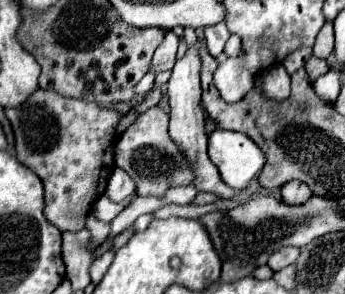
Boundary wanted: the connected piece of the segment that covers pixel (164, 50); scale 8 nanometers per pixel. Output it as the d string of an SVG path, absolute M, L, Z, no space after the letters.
M169 30L165 34L165 40L161 42L161 46L155 50L155 56L153 56L153 62L151 62L151 72L153 74L159 74L163 70L173 68L175 58L177 58L177 42L179 42L179 38Z

